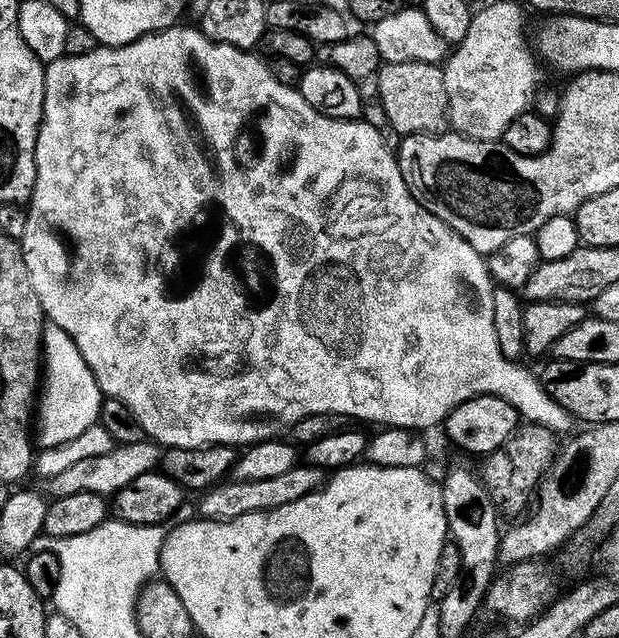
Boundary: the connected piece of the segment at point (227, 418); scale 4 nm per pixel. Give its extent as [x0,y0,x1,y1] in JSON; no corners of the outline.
[18,24,574,448]

